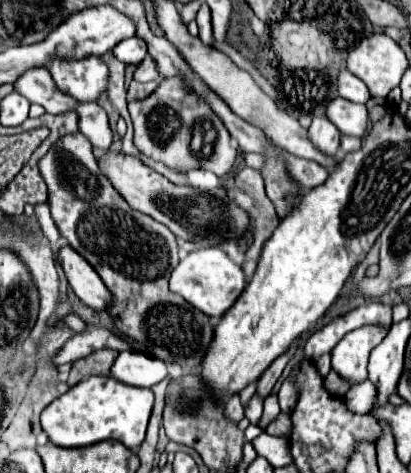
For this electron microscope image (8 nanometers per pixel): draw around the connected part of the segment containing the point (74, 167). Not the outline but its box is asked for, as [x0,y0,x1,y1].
[39,133,213,367]

